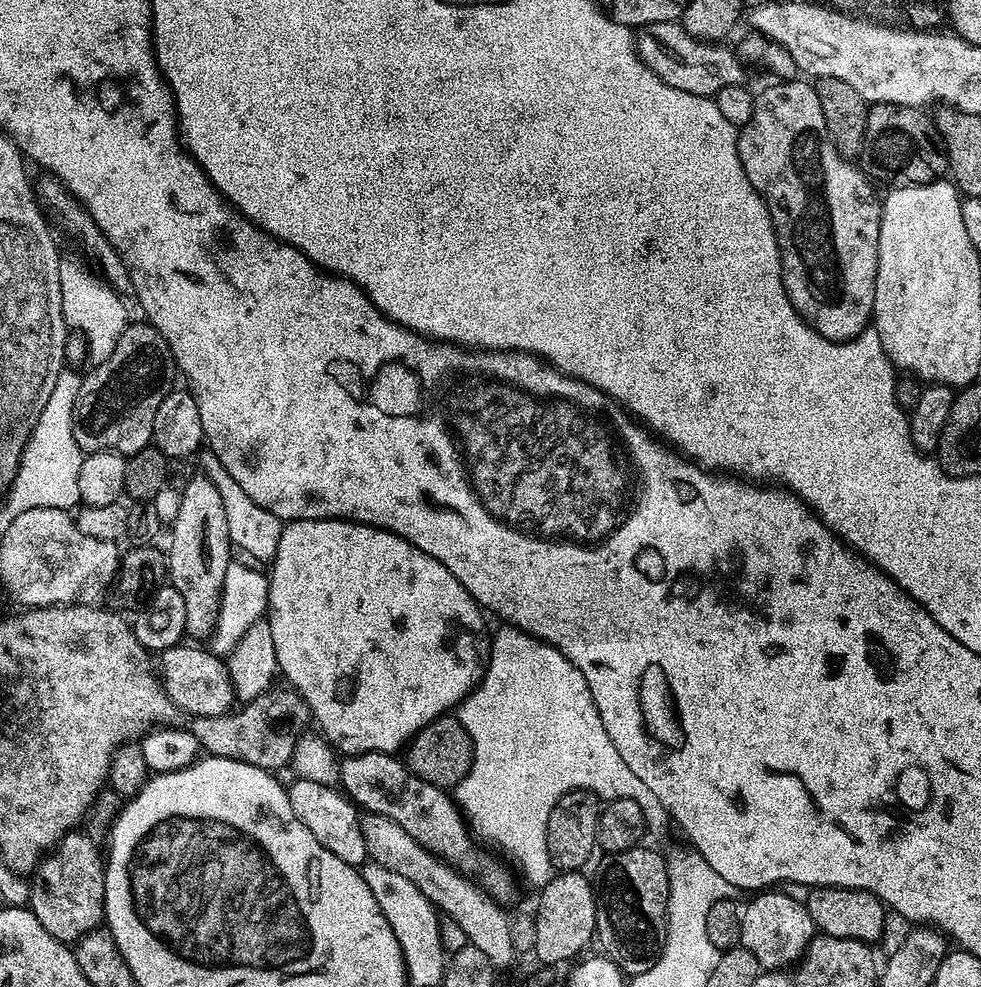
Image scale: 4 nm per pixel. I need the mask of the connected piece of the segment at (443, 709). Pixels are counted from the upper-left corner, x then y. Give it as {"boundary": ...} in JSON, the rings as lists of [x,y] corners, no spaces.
{"boundary":[[[293,520],[283,525],[277,554],[270,561],[270,567],[266,621],[273,634],[278,669],[289,680],[285,681],[308,703],[315,727],[337,753],[344,756],[357,756],[363,752],[399,753],[399,748],[401,751],[418,730],[422,730],[431,720],[451,713],[484,677],[490,647],[490,632],[484,629],[485,613],[468,593],[466,586],[462,586],[462,582],[458,582],[458,578],[454,578],[454,574],[450,574],[450,570],[446,570],[438,558],[422,554],[418,546],[401,536],[384,528],[371,528],[368,524],[351,520]]]}

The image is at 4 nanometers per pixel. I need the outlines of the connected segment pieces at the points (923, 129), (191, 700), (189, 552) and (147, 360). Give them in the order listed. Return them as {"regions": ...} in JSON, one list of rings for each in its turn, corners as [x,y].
{"regions":[[[[907,104],[869,107],[864,145],[858,157],[859,167],[869,181],[906,188],[909,184],[933,183],[948,172],[948,150],[940,139],[935,119],[924,112],[927,111]]],[[[178,642],[158,656],[158,675],[166,694],[189,717],[223,716],[225,712],[233,711],[232,702],[237,699],[227,663],[207,647],[204,648],[191,648],[184,642]]],[[[196,472],[181,489],[180,510],[173,523],[170,525],[172,538],[170,540],[170,552],[166,554],[166,566],[171,587],[174,587],[182,596],[182,602],[186,605],[185,631],[190,637],[204,639],[209,637],[216,625],[221,604],[224,578],[226,570],[232,561],[232,543],[228,534],[226,513],[223,501],[218,489],[204,473]]],[[[129,323],[122,338],[118,338],[118,346],[114,346],[114,354],[99,361],[95,367],[78,384],[72,419],[74,442],[78,442],[80,451],[85,454],[117,452],[126,458],[130,457],[152,444],[154,414],[158,414],[162,398],[173,391],[172,379],[178,376],[172,351],[166,338],[162,338],[152,324]]]]}

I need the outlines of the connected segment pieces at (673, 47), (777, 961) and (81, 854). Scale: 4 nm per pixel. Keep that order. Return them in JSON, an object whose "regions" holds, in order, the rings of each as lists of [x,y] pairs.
{"regions":[[[[683,23],[650,24],[647,28],[639,29],[635,37],[636,52],[644,65],[654,70],[654,74],[658,74],[666,86],[674,86],[674,90],[686,90],[695,96],[712,98],[726,86],[745,83],[745,65],[733,49],[732,53],[724,48],[728,46],[723,43],[697,40],[684,29]]],[[[764,890],[748,905],[744,904],[741,911],[740,944],[750,953],[754,954],[764,970],[788,970],[803,956],[814,935],[814,925],[807,907],[803,903],[788,897],[782,890]]],[[[84,830],[67,832],[30,876],[27,907],[55,940],[75,942],[104,924],[104,865],[101,849]]]]}

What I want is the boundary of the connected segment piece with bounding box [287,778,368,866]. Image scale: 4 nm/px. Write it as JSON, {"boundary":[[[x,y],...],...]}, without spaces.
{"boundary":[[[299,778],[293,781],[293,784],[287,785],[287,789],[290,806],[298,822],[302,822],[302,826],[306,826],[306,830],[310,830],[310,834],[314,834],[314,838],[318,838],[318,842],[326,846],[326,850],[330,850],[330,854],[342,858],[342,862],[353,866],[363,865],[368,851],[362,838],[361,813],[357,805],[349,800],[339,787],[322,786],[322,782],[310,782]]]}

